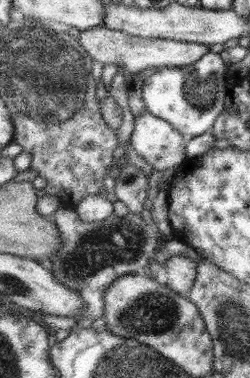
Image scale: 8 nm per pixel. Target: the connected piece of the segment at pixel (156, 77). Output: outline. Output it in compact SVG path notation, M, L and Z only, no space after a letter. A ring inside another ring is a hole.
M208 52L193 64L180 67L161 67L158 71L151 73L143 82L140 96L146 111L175 129L183 136L186 143L192 137L197 137L210 129L219 116L219 112L225 110L227 104L227 100L225 100L227 76L228 67L219 58L219 55Z

